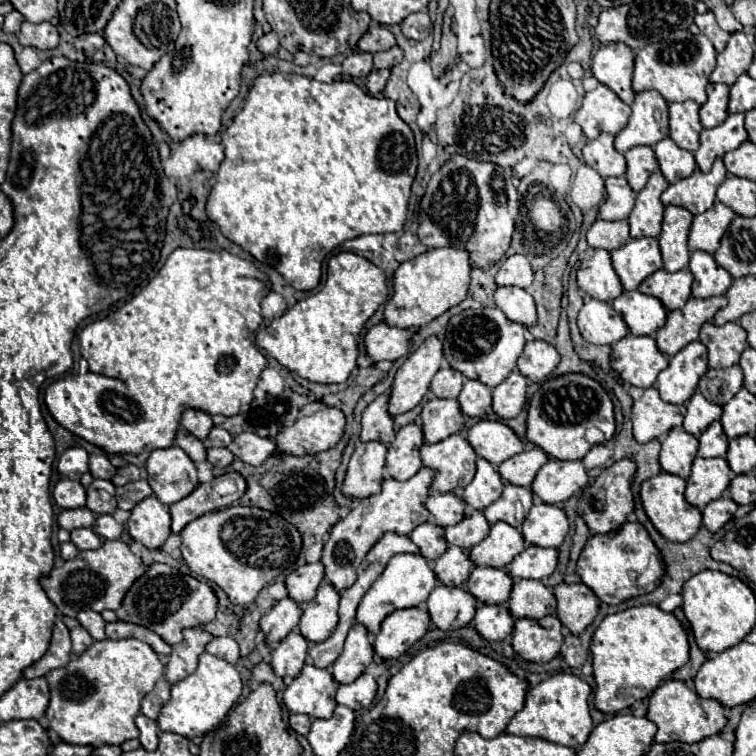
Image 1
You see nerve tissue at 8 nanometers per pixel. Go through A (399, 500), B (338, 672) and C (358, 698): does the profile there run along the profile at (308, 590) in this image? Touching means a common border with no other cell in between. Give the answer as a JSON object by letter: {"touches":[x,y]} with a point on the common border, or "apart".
{"A":{"touches":[324,569]},"B":"apart","C":"apart"}

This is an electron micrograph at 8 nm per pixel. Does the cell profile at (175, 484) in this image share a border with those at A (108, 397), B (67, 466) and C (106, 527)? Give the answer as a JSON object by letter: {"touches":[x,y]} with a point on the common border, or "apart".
{"A":{"touches":[161,447]},"B":"apart","C":"apart"}

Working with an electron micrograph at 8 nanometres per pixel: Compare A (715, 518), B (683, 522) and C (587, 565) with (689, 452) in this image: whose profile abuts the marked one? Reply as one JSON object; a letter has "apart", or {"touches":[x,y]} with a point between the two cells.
{"A":"apart","B":{"touches":[673,474]},"C":"apart"}

